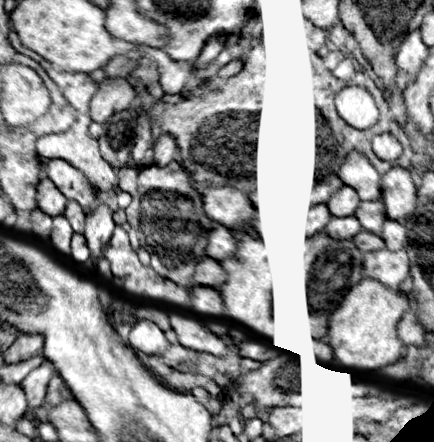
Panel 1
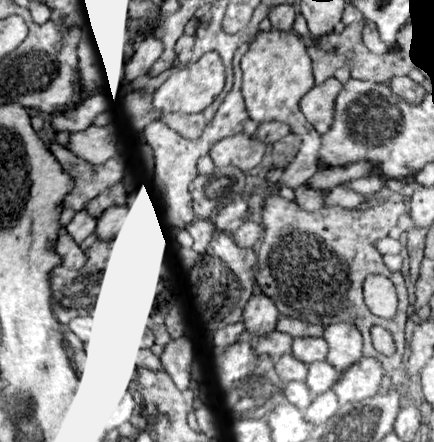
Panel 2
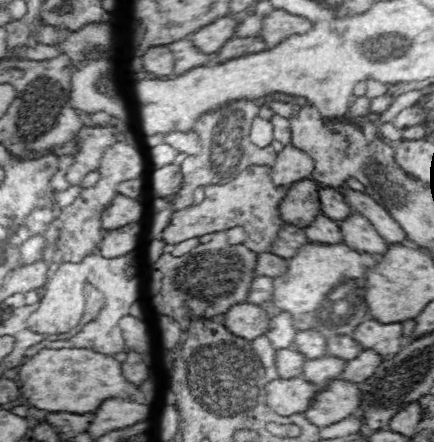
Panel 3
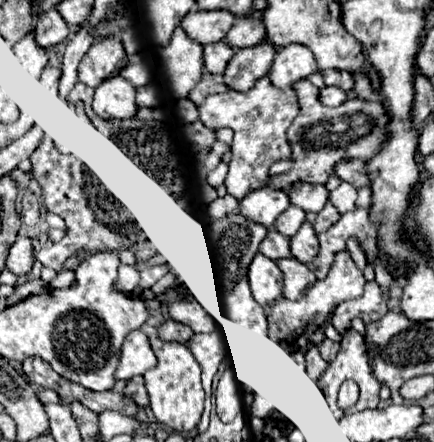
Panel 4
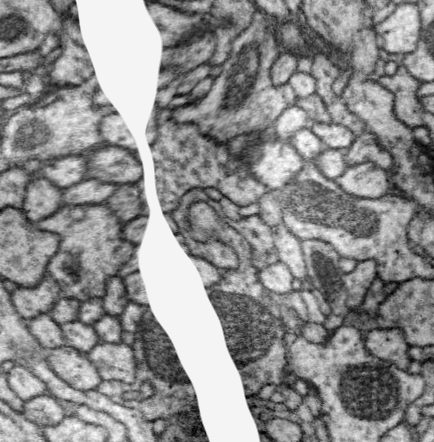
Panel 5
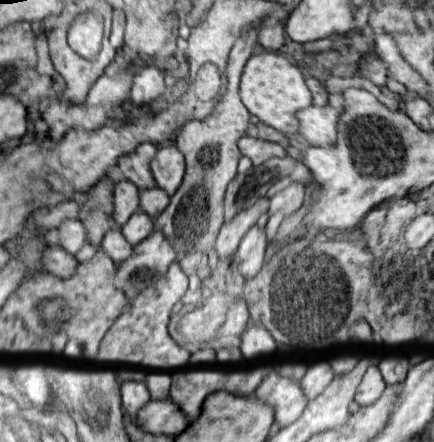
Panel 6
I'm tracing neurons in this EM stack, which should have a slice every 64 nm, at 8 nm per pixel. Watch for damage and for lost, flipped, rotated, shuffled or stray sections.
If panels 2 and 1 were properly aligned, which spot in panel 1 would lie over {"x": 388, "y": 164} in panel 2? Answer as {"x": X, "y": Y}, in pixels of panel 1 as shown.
{"x": 229, "y": 25}

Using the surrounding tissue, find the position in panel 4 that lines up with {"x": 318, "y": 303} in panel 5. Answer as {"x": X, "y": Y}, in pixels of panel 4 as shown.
{"x": 166, "y": 276}

